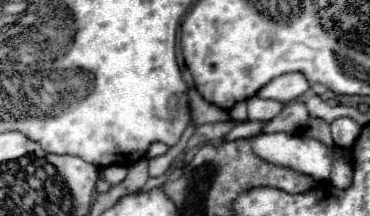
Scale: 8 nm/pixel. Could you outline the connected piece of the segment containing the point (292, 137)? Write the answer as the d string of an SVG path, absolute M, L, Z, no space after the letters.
M272 132L272 134L258 134L250 138L252 152L260 156L264 162L274 164L274 166L284 166L302 174L312 176L318 182L328 180L330 170L332 170L332 150L324 146L320 140L314 140L310 136L298 134L298 132Z

